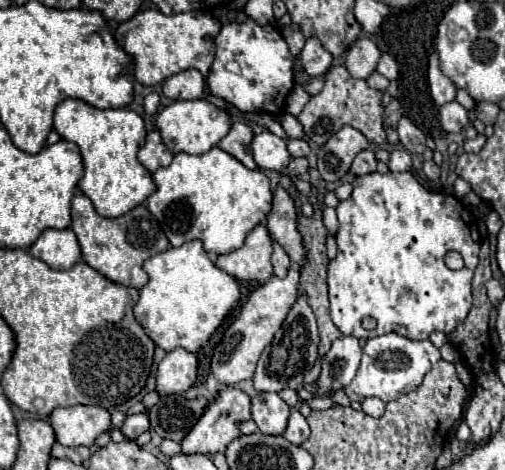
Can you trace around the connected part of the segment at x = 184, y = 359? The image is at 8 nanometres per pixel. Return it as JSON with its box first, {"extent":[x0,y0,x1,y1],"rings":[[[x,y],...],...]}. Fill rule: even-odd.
{"extent":[156,348,196,396],"rings":[[[184,348],[168,352],[156,370],[156,392],[168,396],[188,390],[196,382],[196,368],[196,354],[186,352]]]}

